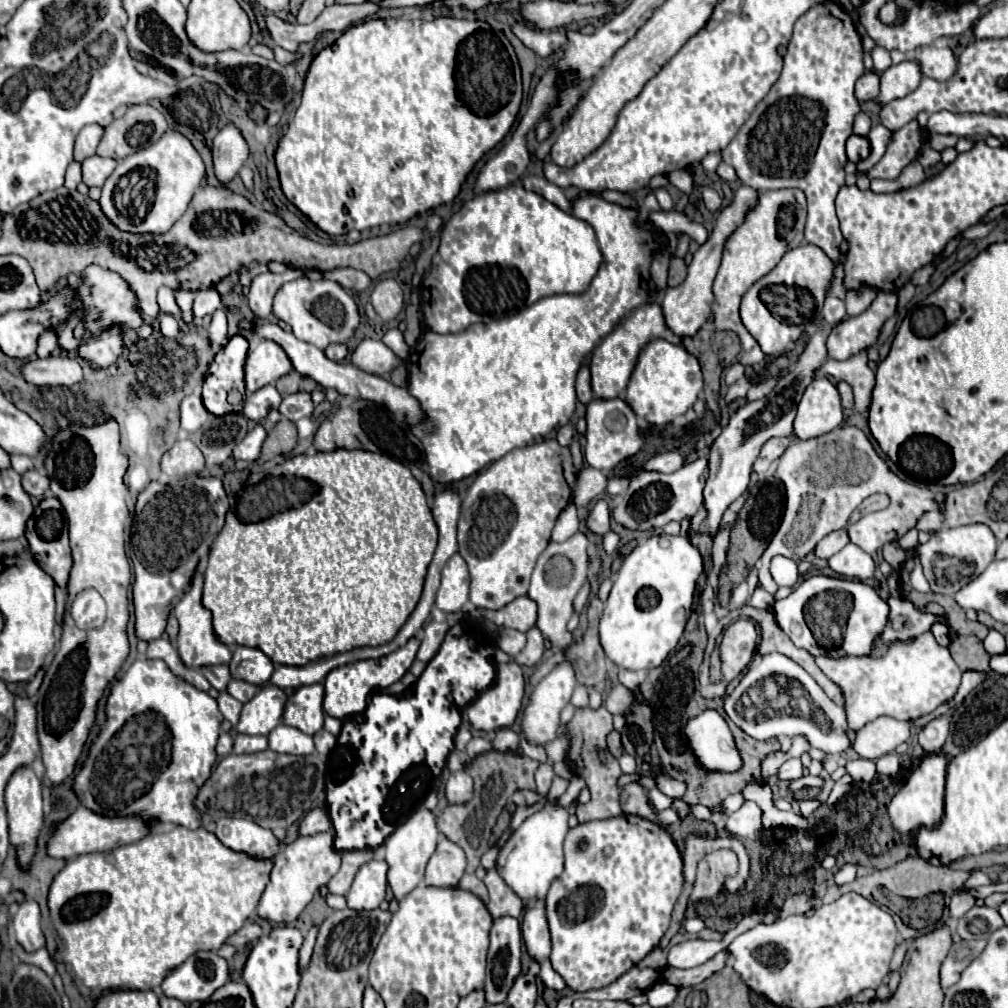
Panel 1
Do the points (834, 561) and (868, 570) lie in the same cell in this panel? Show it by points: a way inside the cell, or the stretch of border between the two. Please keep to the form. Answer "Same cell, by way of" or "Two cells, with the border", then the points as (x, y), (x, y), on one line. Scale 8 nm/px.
Same cell, by way of (849, 569)

